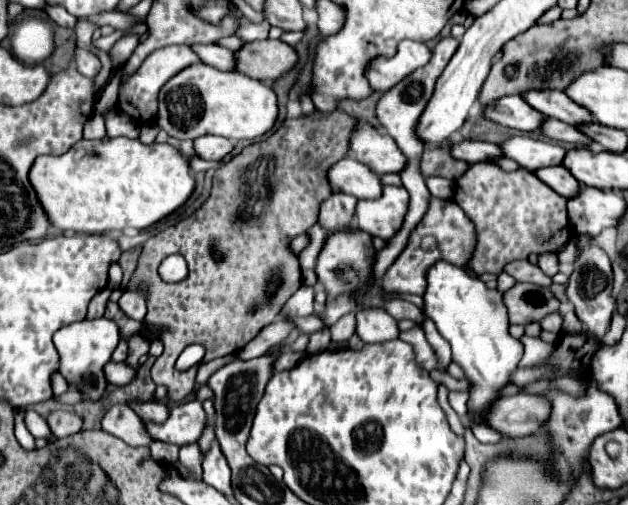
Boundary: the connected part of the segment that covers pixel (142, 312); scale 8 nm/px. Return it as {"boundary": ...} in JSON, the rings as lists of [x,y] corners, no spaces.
{"boundary":[[[144,289],[138,291],[124,291],[120,301],[118,301],[120,309],[130,315],[130,319],[134,321],[144,321],[146,317],[146,301],[144,301]]]}

